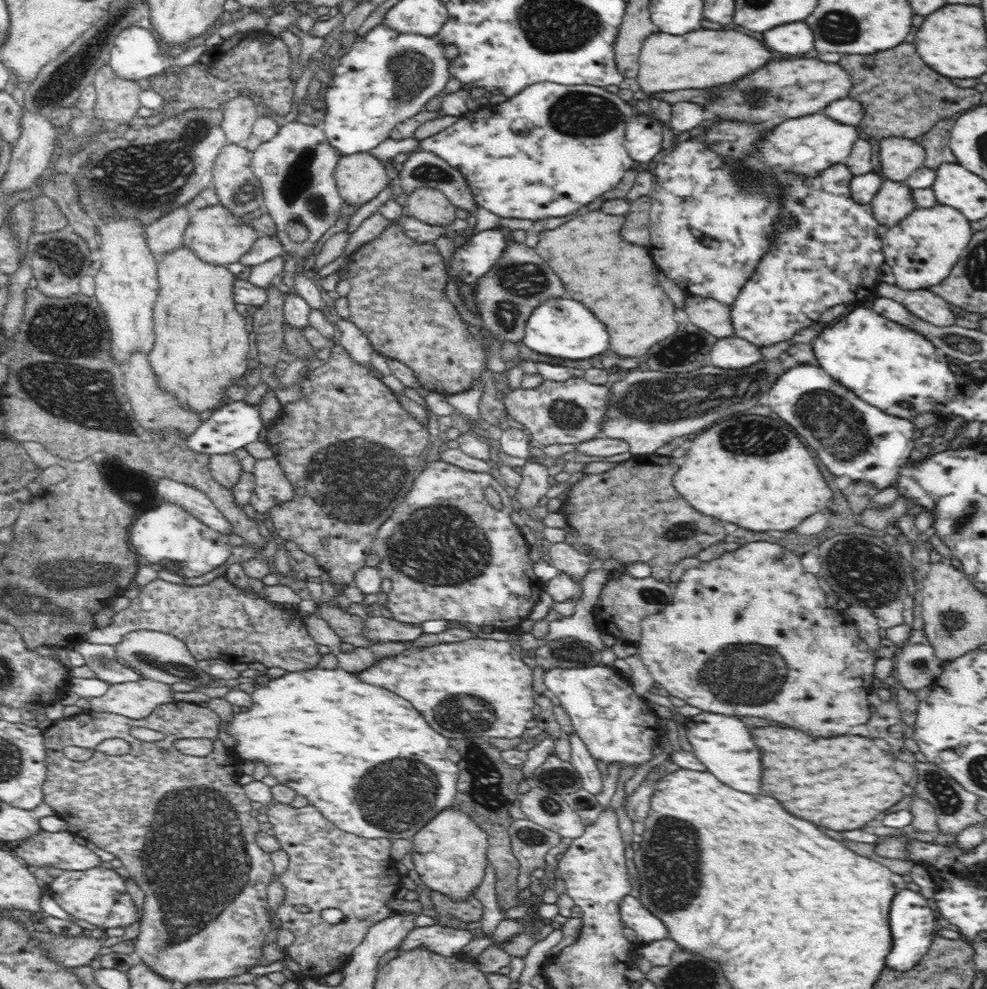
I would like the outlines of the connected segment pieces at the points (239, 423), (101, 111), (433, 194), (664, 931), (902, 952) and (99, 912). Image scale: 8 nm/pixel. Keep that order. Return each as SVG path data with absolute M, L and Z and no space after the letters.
M235 404L233 409L212 416L189 436L191 453L230 454L258 441L258 434L265 426L260 410L260 406L249 406L245 410L242 404Z
M106 64L98 69L92 82L96 90L94 115L103 121L123 128L140 108L140 84L119 77Z
M420 188L403 196L404 215L422 222L445 226L456 218L456 207L438 190Z
M626 896L620 907L623 926L631 928L641 944L655 943L669 939L668 927L653 916L643 905L639 898Z
M912 890L896 891L889 917L890 930L892 930L892 950L886 956L885 970L891 968L897 972L910 971L929 952L939 927L934 913L934 910L928 906L928 900L923 898L919 892L912 892Z
M97 867L84 871L64 871L62 876L51 882L50 896L75 919L86 921L103 930L126 928L141 921L132 896L126 890L125 878L114 870Z

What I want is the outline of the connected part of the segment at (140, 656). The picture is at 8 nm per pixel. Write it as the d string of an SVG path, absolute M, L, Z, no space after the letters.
M151 630L128 632L122 642L115 644L120 660L141 674L143 679L172 685L179 682L193 687L207 685L214 681L198 667L198 661L191 655L184 641L176 636Z

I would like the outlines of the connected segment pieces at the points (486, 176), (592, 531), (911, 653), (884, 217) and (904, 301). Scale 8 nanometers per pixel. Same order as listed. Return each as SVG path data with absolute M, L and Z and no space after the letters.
M532 84L518 93L516 98L498 102L498 104L486 104L486 108L477 108L478 112L468 110L466 114L460 116L458 121L446 129L426 137L419 141L419 145L414 151L430 151L440 158L443 158L450 166L457 168L465 176L465 183L468 185L469 192L474 196L475 202L490 210L494 214L504 218L522 218L522 220L544 220L544 218L562 218L568 216L582 206L598 202L606 192L612 191L622 180L627 170L638 167L635 160L630 158L625 147L625 128L637 111L632 102L624 101L617 95L615 89L578 86L578 88L564 88L560 84Z
M654 453L638 457L629 455L620 460L613 470L586 475L576 482L569 490L566 512L570 516L567 524L578 532L580 545L592 546L596 552L600 552L596 554L596 558L604 561L614 558L625 566L633 562L646 562L651 568L651 577L661 581L682 558L694 557L706 547L724 540L726 533L719 520L702 515L692 508L673 487L672 477L680 469L681 464L681 460L655 456Z
M930 644L904 645L894 659L898 682L911 691L930 687L943 670L944 662L936 656Z
M882 180L880 190L870 202L875 219L888 227L898 224L917 208L912 195L913 190L905 183Z
M882 281L880 296L888 296L900 302L908 312L922 318L924 322L934 327L948 327L956 325L956 317L950 310L949 303L941 296L936 296L929 288L918 290L902 290L896 284Z

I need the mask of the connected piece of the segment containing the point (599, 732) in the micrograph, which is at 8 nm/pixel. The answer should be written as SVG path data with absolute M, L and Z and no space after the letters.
M596 665L588 668L552 668L540 674L546 688L560 700L563 709L568 713L575 734L588 747L594 759L603 760L606 764L618 762L622 765L637 764L640 766L654 757L652 751L658 744L662 734L658 716L652 714L648 702L640 697L632 687L632 683L613 666Z

